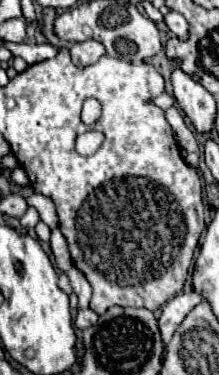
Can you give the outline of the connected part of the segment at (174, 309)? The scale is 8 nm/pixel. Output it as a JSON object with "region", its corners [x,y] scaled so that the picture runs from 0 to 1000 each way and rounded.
{"region":[[[872,776],[872,781],[826,781],[826,787],[790,792],[763,813],[744,813],[735,845],[726,845],[726,877],[735,877],[744,915],[781,909],[799,877],[826,867],[826,856],[854,845],[854,835],[918,803],[927,803],[927,792],[890,776]]]}

